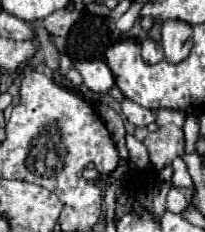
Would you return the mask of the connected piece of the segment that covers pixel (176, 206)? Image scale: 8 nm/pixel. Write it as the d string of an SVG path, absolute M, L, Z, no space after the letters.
M171 188L169 196L167 196L167 210L169 212L183 212L187 208L187 198L183 196L181 190Z

